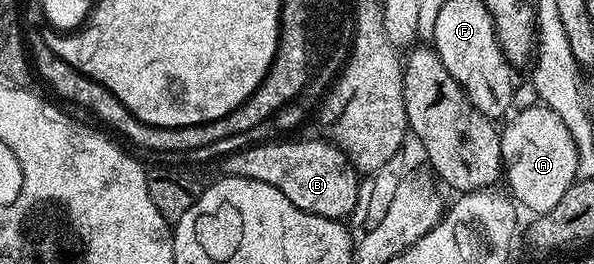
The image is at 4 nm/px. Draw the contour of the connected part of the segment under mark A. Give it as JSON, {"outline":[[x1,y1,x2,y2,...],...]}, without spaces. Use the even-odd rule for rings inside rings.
{"outline":[[543,106,517,111,504,126,500,132,500,159,511,195,521,205,524,203,532,214,553,210,562,202,562,194,566,194,578,179,578,150,574,150,570,130,566,130,562,118,558,118,554,110]]}

